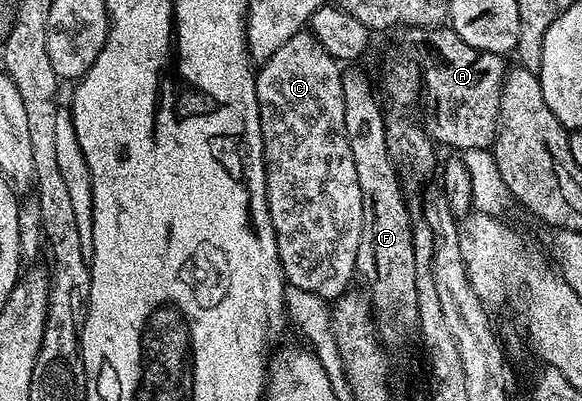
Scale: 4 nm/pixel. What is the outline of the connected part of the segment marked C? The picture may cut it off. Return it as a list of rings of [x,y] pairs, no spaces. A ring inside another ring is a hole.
[[[311,32],[295,33],[289,41],[282,43],[274,55],[259,66],[256,75],[256,94],[260,104],[260,122],[264,136],[264,172],[268,175],[268,210],[272,226],[276,232],[280,265],[284,269],[287,283],[312,291],[325,299],[341,297],[349,292],[348,285],[357,276],[356,260],[358,259],[358,243],[362,239],[362,187],[358,187],[358,171],[354,171],[354,155],[350,155],[350,139],[346,139],[346,107],[342,99],[342,69],[341,66],[321,47]]]

